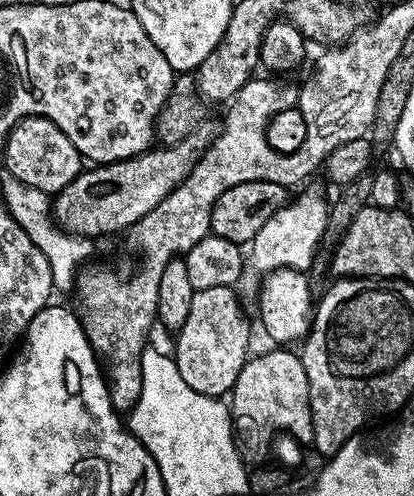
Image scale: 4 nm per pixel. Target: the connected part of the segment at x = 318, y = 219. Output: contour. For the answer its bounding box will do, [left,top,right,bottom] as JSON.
[240,190,328,299]

